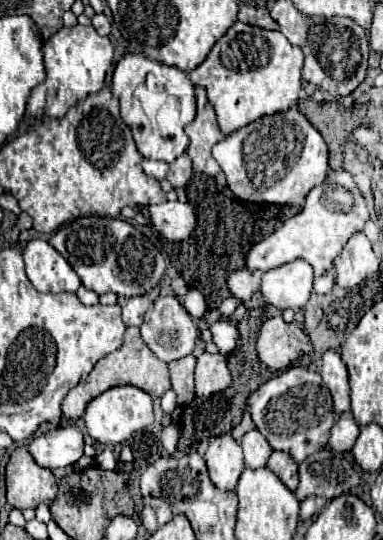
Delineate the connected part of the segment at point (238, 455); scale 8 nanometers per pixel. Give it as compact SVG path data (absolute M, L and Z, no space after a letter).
M222 434L210 442L204 458L208 464L210 480L220 490L234 490L246 466L242 446L230 434Z

